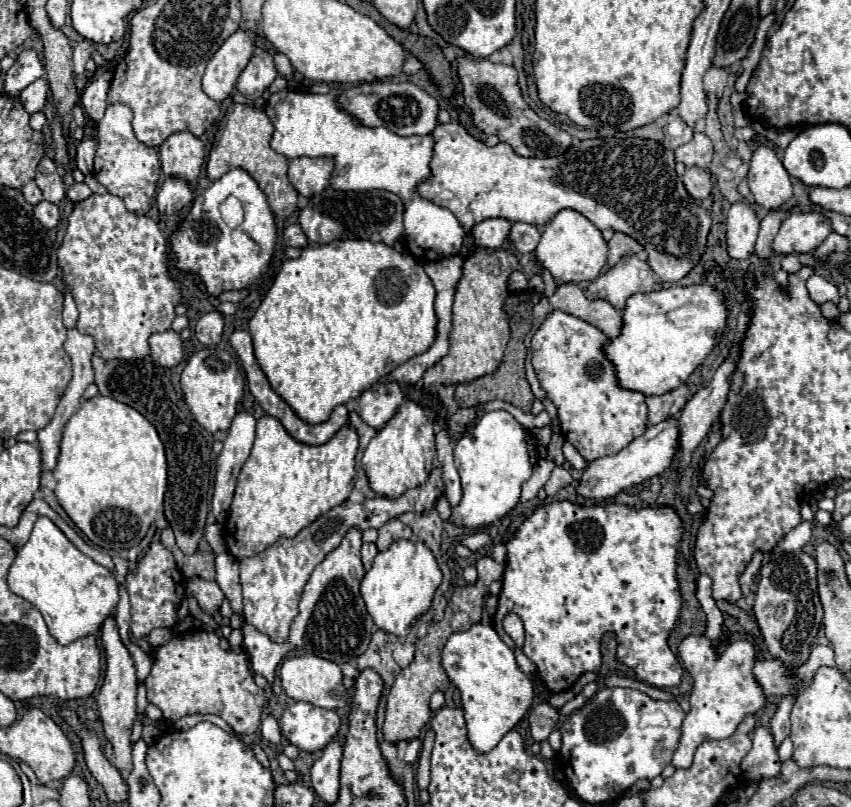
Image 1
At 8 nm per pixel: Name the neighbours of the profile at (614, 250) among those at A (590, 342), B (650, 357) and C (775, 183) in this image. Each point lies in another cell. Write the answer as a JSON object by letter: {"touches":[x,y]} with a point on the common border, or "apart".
{"A":"apart","B":"apart","C":"apart"}

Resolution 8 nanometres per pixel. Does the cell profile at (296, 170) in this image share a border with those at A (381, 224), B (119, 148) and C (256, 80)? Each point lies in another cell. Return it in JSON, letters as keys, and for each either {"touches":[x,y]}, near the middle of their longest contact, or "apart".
{"A":{"touches":[318,193]},"B":"apart","C":"apart"}

